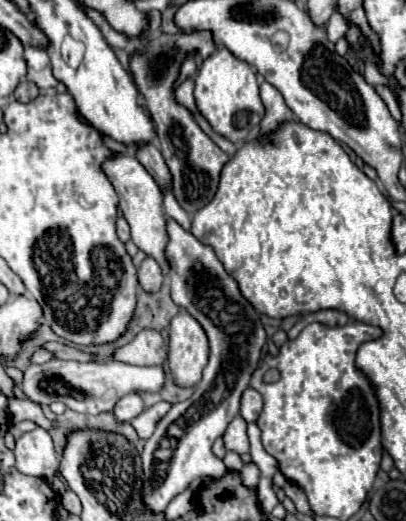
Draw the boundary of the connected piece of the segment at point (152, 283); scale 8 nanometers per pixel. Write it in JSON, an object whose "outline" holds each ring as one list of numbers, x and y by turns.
{"outline":[[147,256,141,262,141,268,139,268,139,284,147,292,157,292,161,288,161,284,163,284,163,272,161,272,161,266,157,264,155,258]]}

